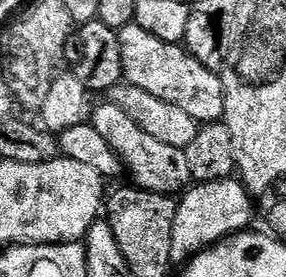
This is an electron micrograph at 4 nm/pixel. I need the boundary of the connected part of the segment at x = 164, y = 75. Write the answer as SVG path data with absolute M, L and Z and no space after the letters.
M131 24L123 26L120 30L120 41L122 43L122 55L124 56L124 68L125 68L125 81L129 83L129 85L132 86L139 86L140 88L144 88L144 92L152 92L152 96L160 96L164 100L168 100L169 102L177 102L181 104L185 109L188 111L192 117L197 118L199 123L202 124L209 124L212 122L219 121L227 113L228 110L228 86L226 90L226 86L224 83L222 83L222 78L220 75L217 74L214 70L209 70L208 67L205 66L204 63L201 62L198 57L195 56L189 49L188 51L185 50L185 45L176 43L176 42L167 42L165 38L161 38L159 34L153 34L151 30L146 30L142 26L139 26L137 24Z

